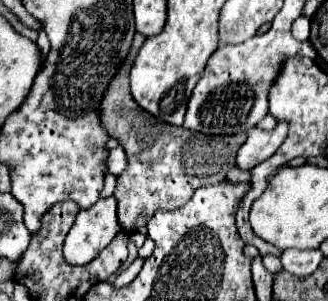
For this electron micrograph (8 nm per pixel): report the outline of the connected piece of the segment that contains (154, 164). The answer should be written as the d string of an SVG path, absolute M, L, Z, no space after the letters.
M119 70L109 82L99 106L99 120L109 138L115 138L127 154L127 168L117 176L113 194L117 196L119 224L127 232L137 232L145 226L155 210L175 210L183 206L199 186L223 182L225 174L235 166L239 146L247 140L245 134L201 136L187 128L173 128L153 116L149 116L147 128L147 114L129 92L129 70Z

